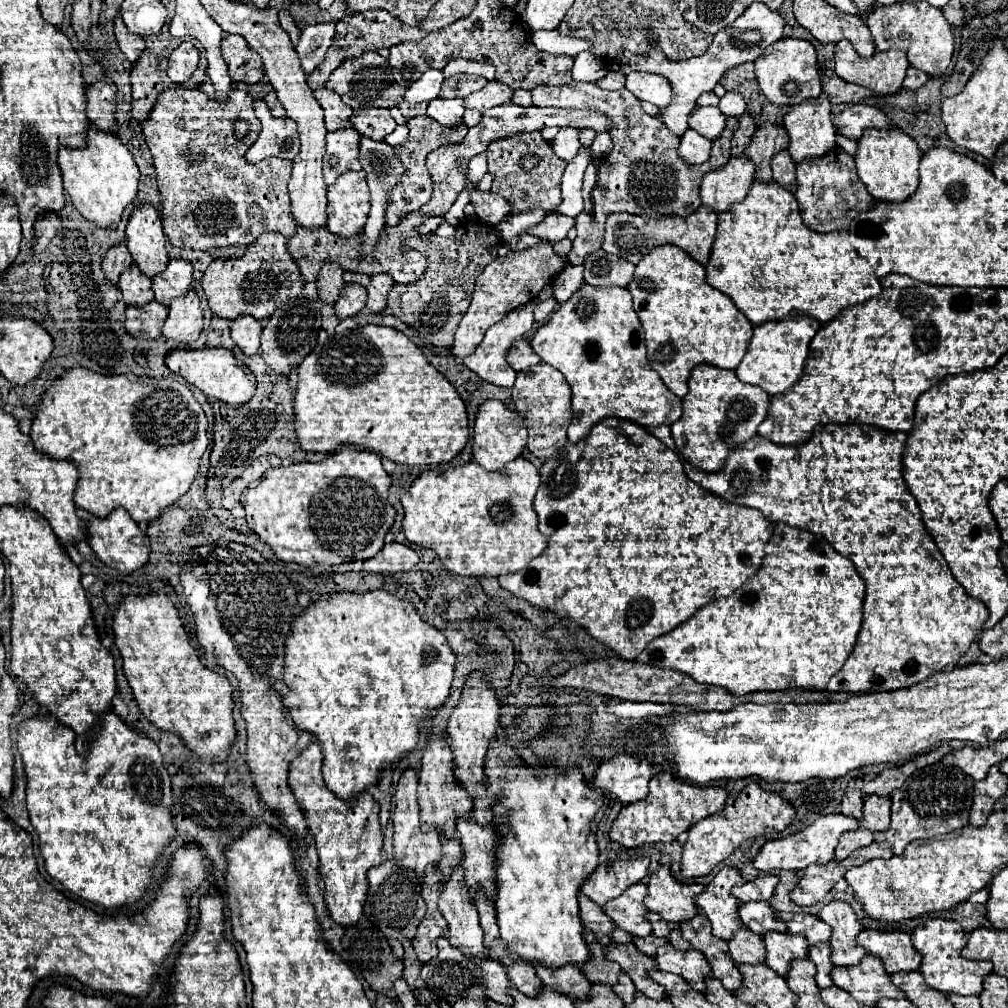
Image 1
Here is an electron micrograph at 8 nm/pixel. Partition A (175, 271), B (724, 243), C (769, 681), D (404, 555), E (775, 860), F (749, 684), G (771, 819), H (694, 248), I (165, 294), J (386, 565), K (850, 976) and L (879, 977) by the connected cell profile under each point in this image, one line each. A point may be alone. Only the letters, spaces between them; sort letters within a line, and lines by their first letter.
A I
B
C F
D J
E
G
H
K L

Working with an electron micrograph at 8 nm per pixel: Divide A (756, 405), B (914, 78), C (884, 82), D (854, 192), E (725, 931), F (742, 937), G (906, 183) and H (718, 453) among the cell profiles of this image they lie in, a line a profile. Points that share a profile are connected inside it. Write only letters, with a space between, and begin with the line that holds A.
A H
B
C
D
E
F
G

